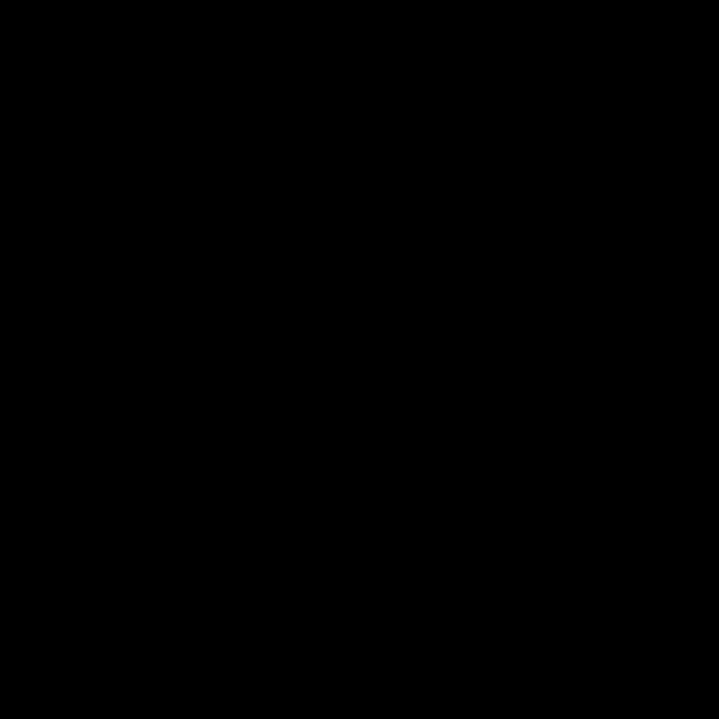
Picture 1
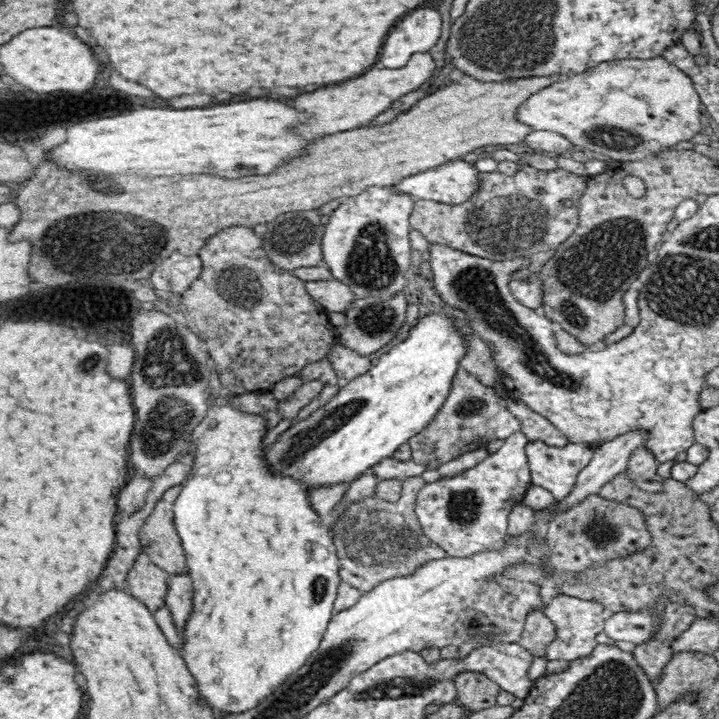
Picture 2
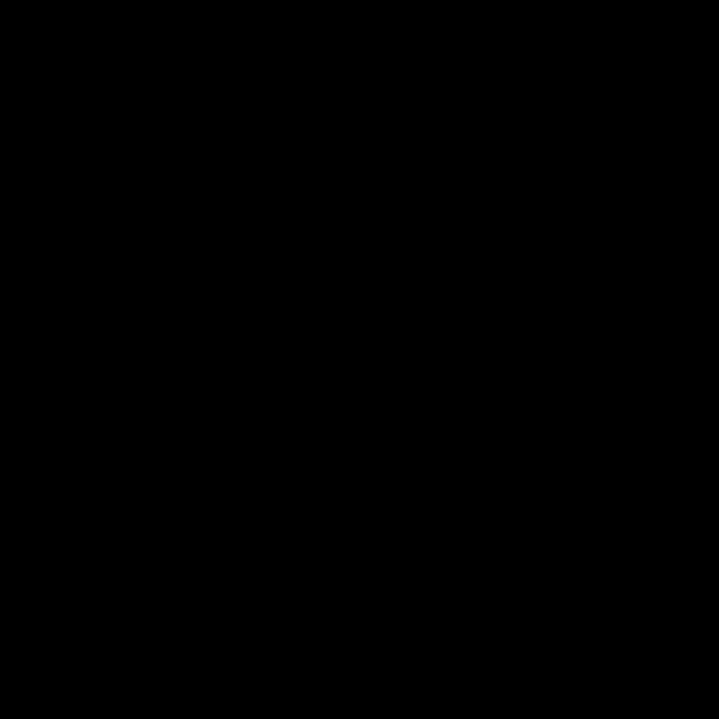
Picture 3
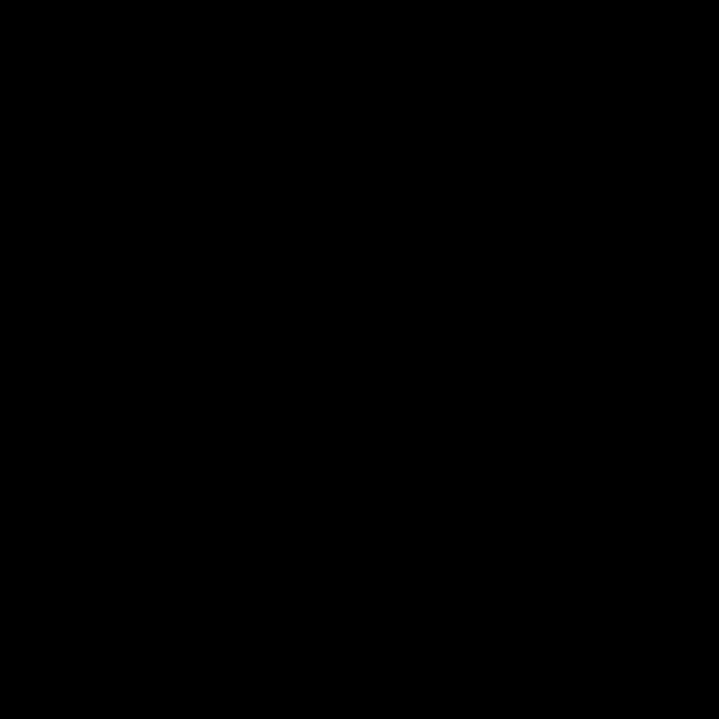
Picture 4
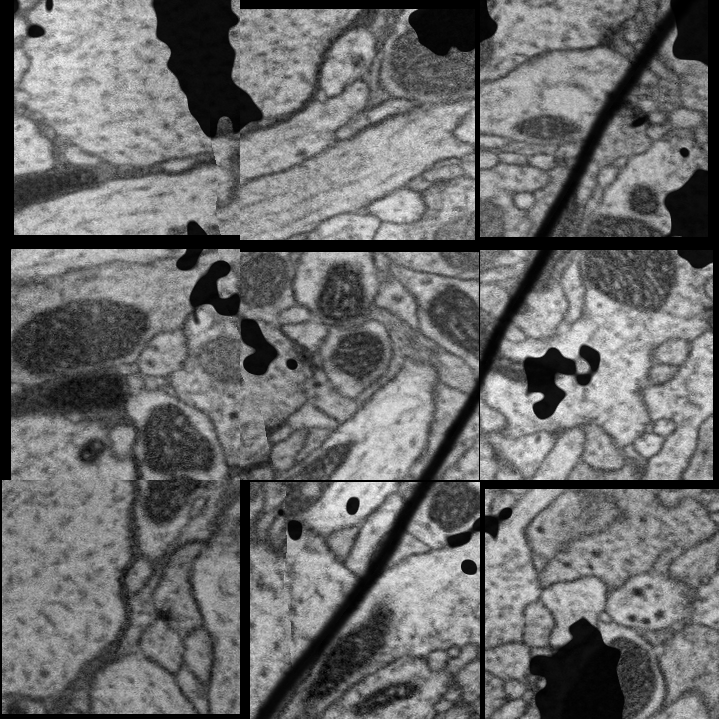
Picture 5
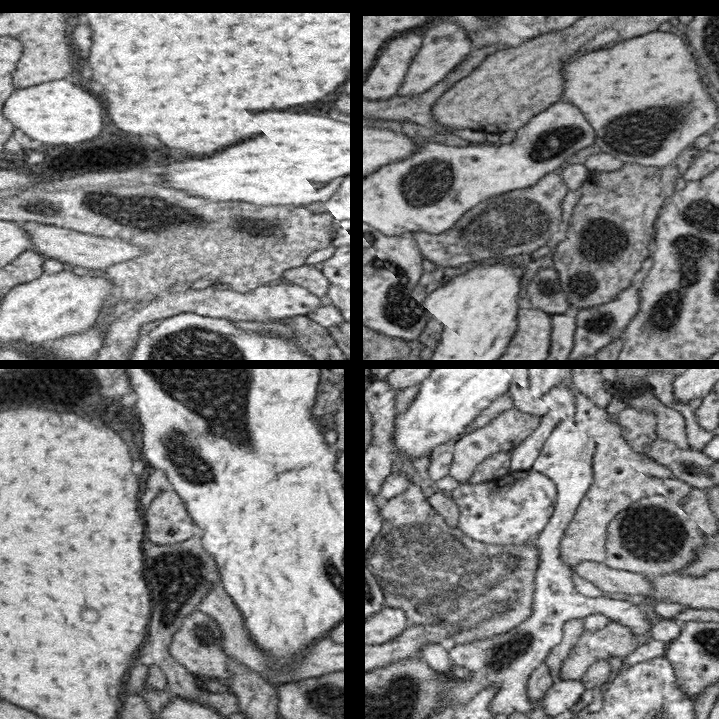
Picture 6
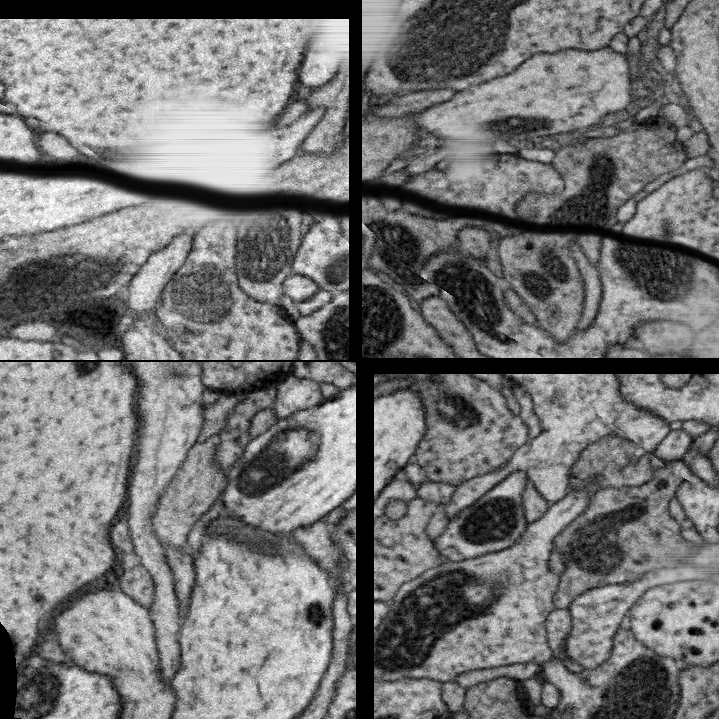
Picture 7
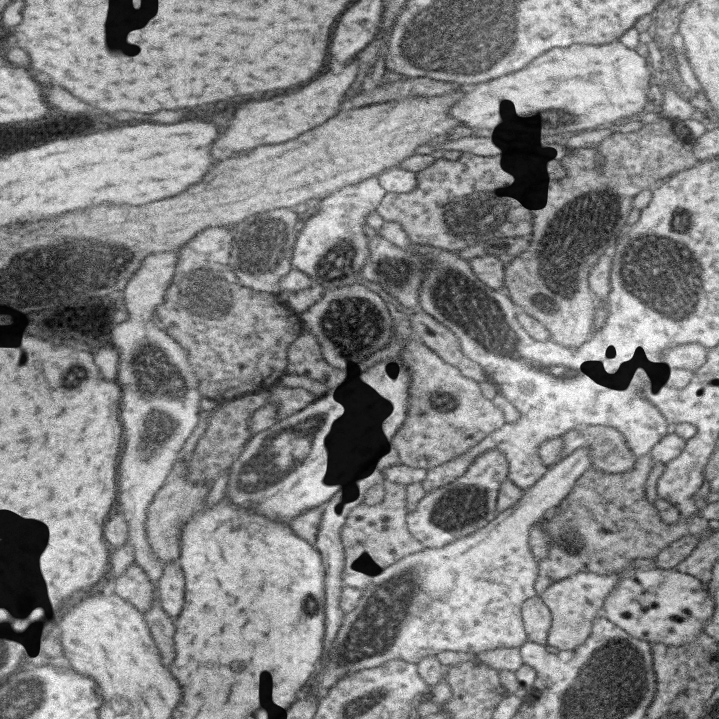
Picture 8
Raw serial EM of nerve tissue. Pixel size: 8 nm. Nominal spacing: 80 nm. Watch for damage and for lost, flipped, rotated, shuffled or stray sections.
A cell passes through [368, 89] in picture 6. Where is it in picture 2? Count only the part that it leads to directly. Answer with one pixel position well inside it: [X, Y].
[420, 32]

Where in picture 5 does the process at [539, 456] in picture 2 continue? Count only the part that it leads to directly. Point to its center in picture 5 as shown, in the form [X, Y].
[525, 455]

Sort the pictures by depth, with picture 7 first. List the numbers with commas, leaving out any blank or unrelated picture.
7, 8, 5, 2, 6

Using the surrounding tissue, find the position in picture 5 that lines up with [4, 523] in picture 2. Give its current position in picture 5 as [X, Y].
[12, 608]

